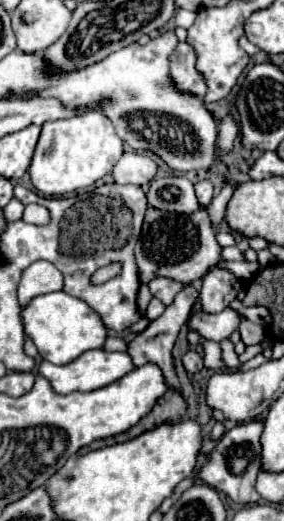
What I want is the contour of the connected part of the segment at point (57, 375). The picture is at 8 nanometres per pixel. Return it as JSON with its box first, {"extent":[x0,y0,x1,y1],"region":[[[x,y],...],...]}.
{"extent":[39,350,135,394],"region":[[[89,350],[89,352],[81,354],[77,360],[73,360],[71,364],[65,364],[65,366],[57,366],[57,364],[51,364],[51,362],[43,360],[41,366],[39,366],[39,374],[45,376],[51,382],[51,386],[53,386],[55,392],[59,392],[59,394],[71,394],[71,392],[91,392],[91,390],[109,386],[115,380],[119,380],[125,374],[129,374],[133,368],[135,368],[135,364],[133,364],[131,356],[125,354],[125,352]]]}

